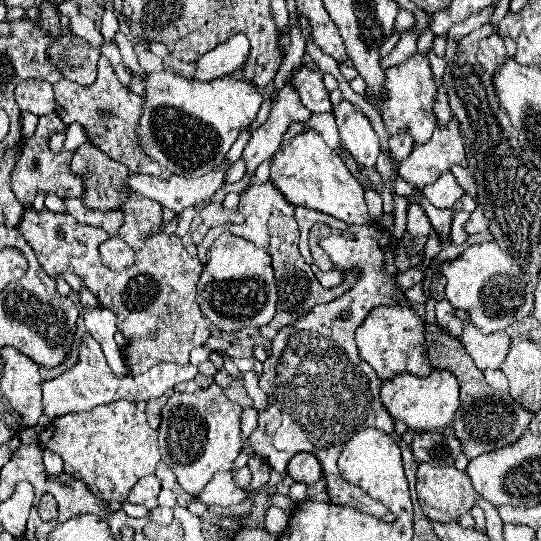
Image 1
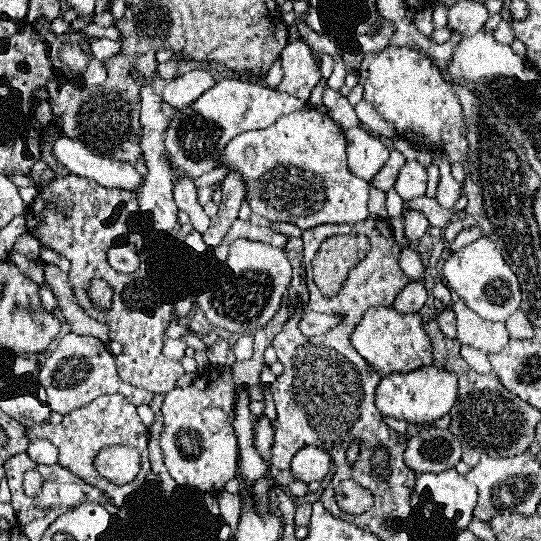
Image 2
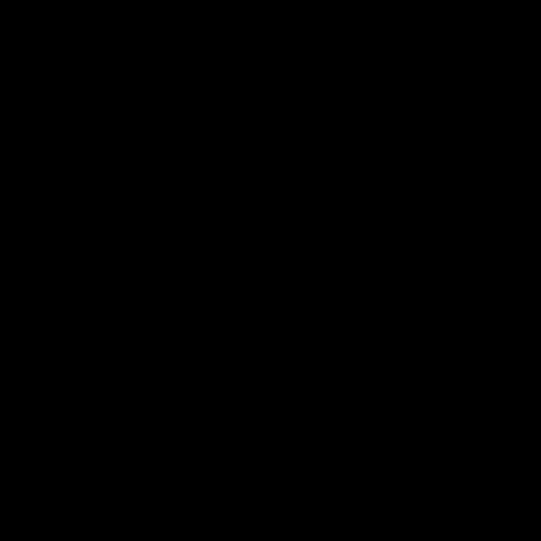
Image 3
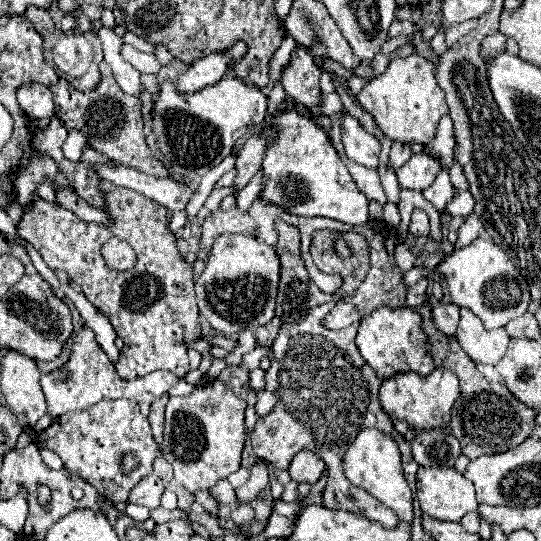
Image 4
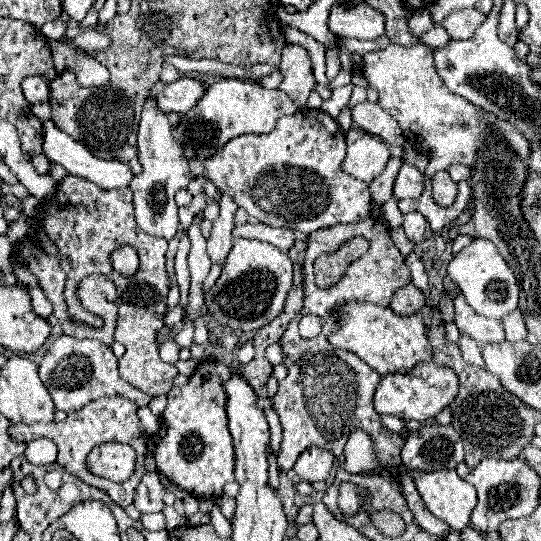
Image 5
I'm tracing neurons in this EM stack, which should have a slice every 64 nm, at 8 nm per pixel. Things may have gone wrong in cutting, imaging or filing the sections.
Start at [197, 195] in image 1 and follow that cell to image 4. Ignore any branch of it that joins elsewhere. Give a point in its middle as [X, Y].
[174, 194]

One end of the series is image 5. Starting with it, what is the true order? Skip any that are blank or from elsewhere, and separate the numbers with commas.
5, 2, 4, 1

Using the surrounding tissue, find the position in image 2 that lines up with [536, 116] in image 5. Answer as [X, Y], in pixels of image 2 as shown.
[536, 116]

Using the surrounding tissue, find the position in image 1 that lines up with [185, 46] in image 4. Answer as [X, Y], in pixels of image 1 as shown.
[185, 46]

